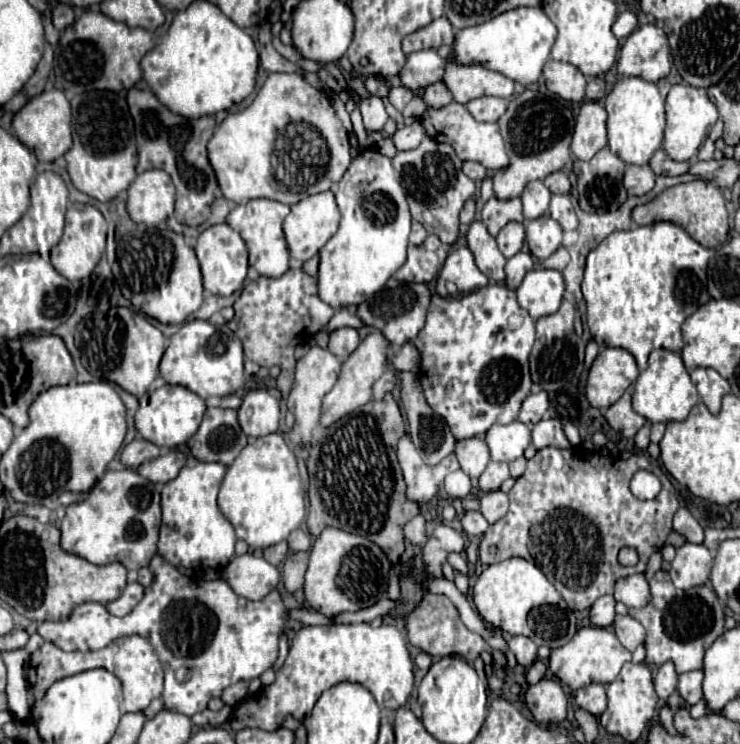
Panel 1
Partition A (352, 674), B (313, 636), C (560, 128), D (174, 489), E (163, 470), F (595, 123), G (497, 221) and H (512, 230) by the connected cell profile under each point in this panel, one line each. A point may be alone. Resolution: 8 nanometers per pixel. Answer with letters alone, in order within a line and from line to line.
A B
C
D
E
F
G
H

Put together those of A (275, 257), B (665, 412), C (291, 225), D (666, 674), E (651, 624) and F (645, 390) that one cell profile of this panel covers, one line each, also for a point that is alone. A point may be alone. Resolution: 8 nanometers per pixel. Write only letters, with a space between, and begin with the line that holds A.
A
B F
C
D
E

